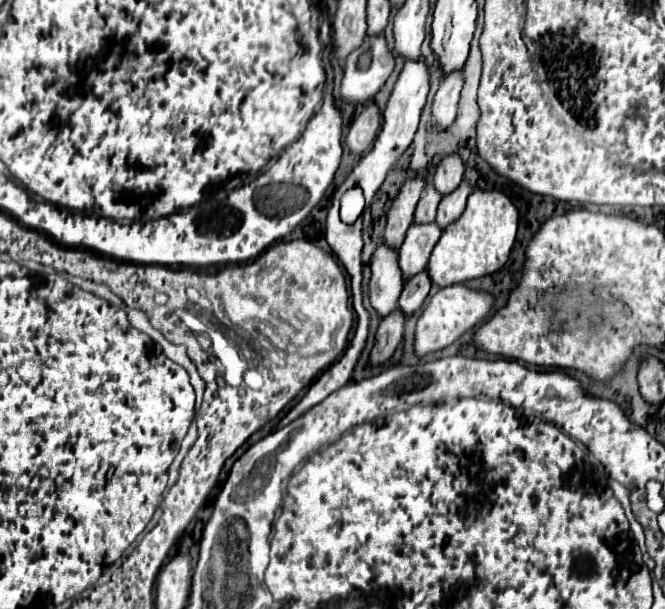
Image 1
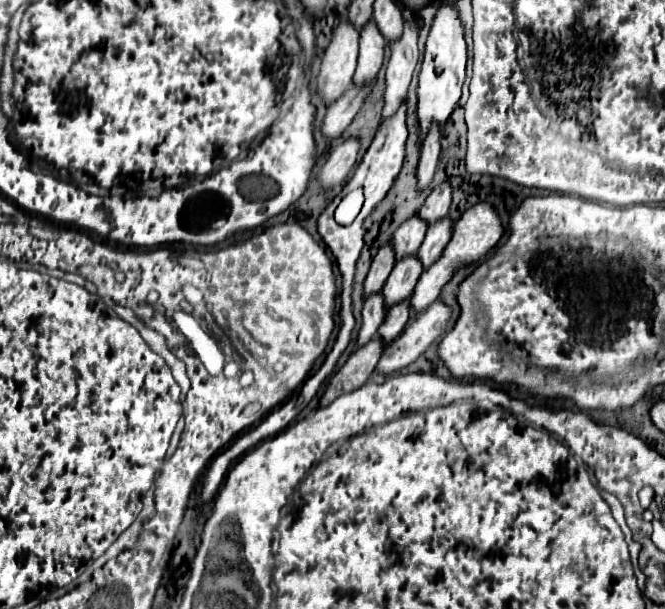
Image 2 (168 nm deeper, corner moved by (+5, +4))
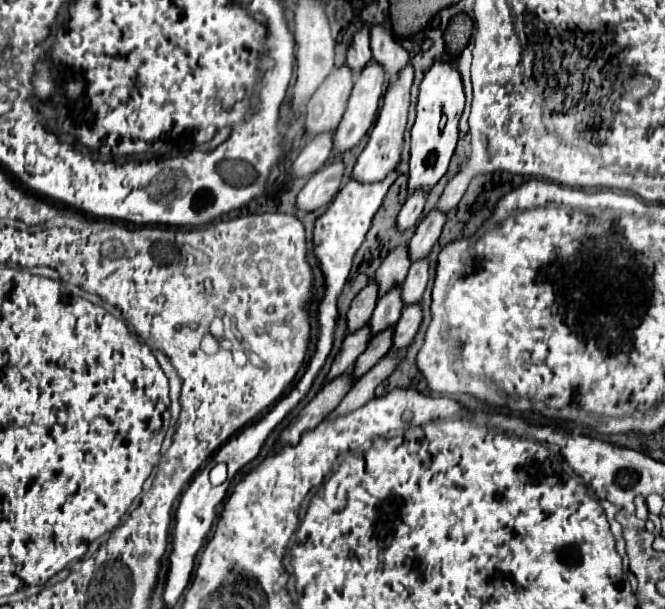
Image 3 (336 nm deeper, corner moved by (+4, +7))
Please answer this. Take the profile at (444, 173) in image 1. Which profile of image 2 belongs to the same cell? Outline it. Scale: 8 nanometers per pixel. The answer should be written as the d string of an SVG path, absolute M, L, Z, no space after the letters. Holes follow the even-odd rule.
M449 181L439 183L437 187L433 187L433 191L427 195L423 207L419 209L419 217L425 219L427 223L433 223L441 217L445 217L449 213L449 205L451 205L451 185Z

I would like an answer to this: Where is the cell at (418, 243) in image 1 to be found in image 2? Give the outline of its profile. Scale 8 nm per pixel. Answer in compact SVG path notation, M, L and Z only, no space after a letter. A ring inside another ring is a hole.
M417 253L413 257L405 257L405 261L397 261L389 279L383 285L383 297L385 305L391 307L403 299L407 299L413 293L413 287L421 275L421 263L417 261Z

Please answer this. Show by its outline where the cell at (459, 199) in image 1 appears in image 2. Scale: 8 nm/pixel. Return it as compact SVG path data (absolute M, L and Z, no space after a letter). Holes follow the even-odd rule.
M443 217L443 221L437 221L437 225L429 225L425 241L419 247L419 259L423 261L423 267L429 267L433 261L437 261L443 247L449 243L451 223L451 217Z

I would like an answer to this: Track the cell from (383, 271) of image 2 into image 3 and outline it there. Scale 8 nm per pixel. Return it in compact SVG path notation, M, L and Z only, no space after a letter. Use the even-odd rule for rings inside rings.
M370 282L364 290L360 290L360 294L352 300L352 306L348 310L348 328L346 334L354 334L356 330L364 328L370 322L370 316L374 312L374 306L378 302L378 290L376 284Z

